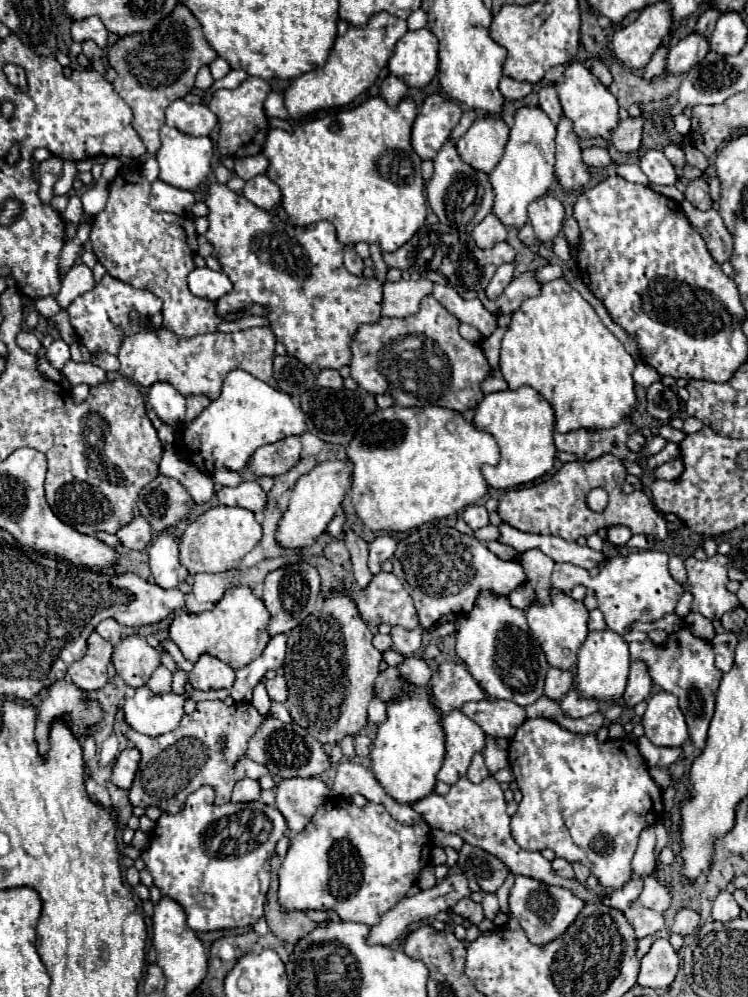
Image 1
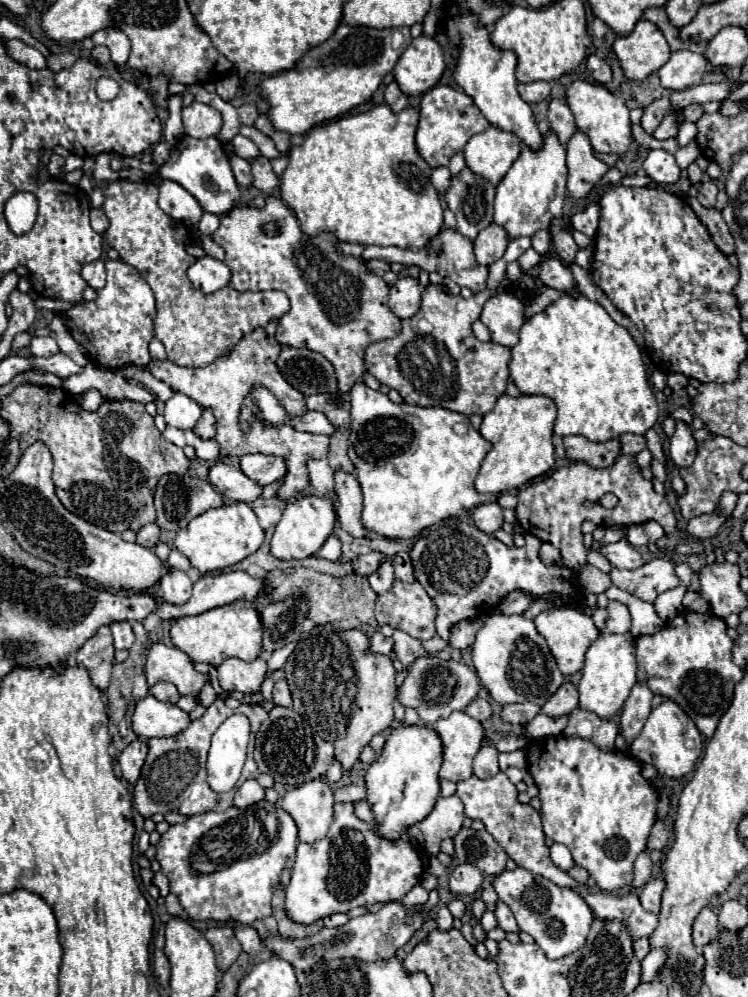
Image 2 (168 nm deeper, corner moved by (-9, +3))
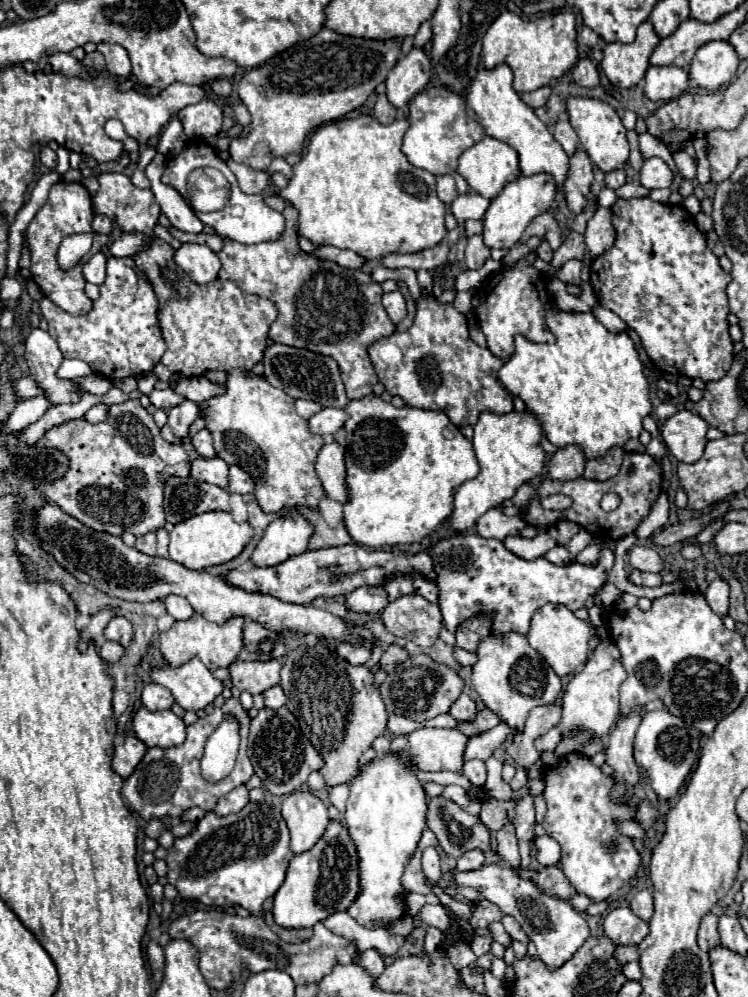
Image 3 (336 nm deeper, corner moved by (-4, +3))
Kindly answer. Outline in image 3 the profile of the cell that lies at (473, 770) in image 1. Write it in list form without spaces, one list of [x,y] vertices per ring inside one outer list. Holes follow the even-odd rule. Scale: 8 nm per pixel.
[[[468,760],[462,768],[462,774],[476,786],[484,786],[486,782],[486,766],[482,760]]]

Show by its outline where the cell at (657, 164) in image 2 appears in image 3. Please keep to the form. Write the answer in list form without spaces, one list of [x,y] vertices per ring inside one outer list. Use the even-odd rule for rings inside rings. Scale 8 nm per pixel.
[[[650,158],[644,162],[642,170],[640,170],[640,184],[648,190],[654,190],[654,188],[670,188],[672,186],[672,172],[670,168],[666,166],[664,160],[660,158]]]

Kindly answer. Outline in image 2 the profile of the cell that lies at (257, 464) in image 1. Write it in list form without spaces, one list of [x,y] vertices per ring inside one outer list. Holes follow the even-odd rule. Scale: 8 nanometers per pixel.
[[[247,454],[241,458],[241,470],[251,480],[257,480],[261,486],[273,484],[283,478],[287,472],[285,460],[281,456],[265,456],[265,454]]]

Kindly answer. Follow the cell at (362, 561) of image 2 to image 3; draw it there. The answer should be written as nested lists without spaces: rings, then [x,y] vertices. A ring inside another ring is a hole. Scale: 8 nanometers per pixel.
[[[394,576],[394,578],[388,578],[384,590],[388,592],[390,600],[396,600],[404,594],[412,594],[414,592],[414,586],[412,586],[412,580],[406,578],[406,576]]]

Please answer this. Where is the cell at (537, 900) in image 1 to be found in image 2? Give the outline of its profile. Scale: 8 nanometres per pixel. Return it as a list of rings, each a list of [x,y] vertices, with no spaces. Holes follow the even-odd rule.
[[[525,868],[505,870],[493,880],[497,896],[511,908],[521,930],[533,936],[547,958],[563,958],[585,944],[593,912],[587,902],[569,888],[559,888],[543,876],[535,876]]]

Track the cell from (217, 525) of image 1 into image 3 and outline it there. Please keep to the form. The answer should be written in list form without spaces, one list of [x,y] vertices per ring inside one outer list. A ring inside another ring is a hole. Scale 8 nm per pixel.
[[[206,512],[192,516],[184,522],[178,522],[174,530],[170,532],[170,546],[168,546],[168,558],[190,568],[190,570],[204,570],[216,564],[226,564],[232,558],[236,558],[244,546],[252,538],[252,526],[248,522],[234,522],[230,512]]]

